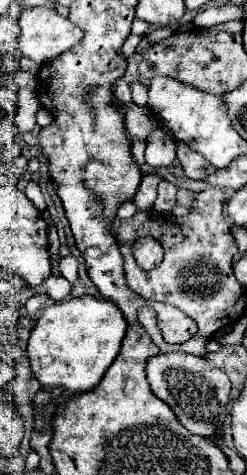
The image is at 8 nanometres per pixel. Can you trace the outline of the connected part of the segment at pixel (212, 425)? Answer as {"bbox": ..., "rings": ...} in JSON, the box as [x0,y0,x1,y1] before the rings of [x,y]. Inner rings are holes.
{"bbox":[145,353,231,439],"rings":[[[159,353],[147,359],[145,369],[151,391],[171,407],[179,423],[189,433],[203,435],[207,439],[215,439],[217,435],[221,435],[231,393],[231,381],[225,371],[213,367],[213,363],[203,357],[199,357],[197,363],[197,359],[187,353]]]}

